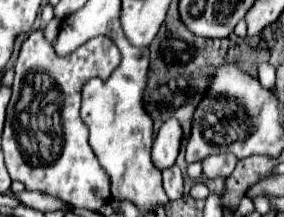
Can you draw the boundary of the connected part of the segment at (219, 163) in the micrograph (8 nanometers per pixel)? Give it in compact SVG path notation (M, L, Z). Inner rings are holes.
M233 153L207 157L207 159L203 161L203 173L205 173L205 177L209 177L209 179L213 179L213 177L223 177L223 179L227 179L227 177L233 173L237 161L239 161L239 159L233 157Z

